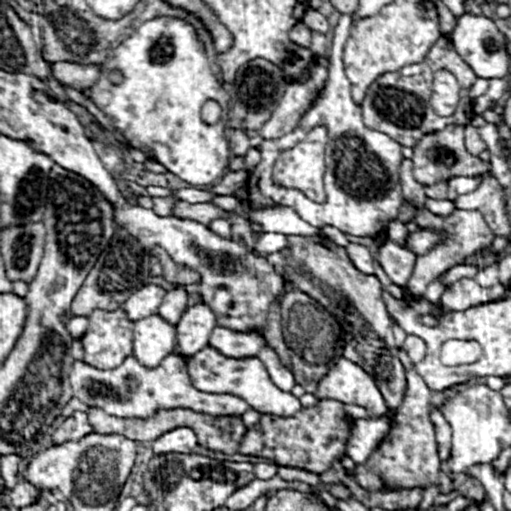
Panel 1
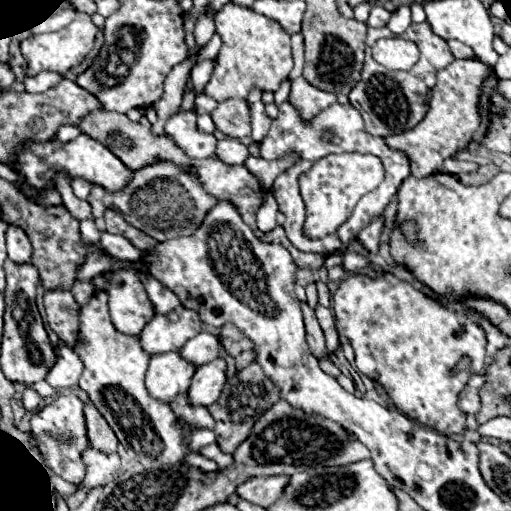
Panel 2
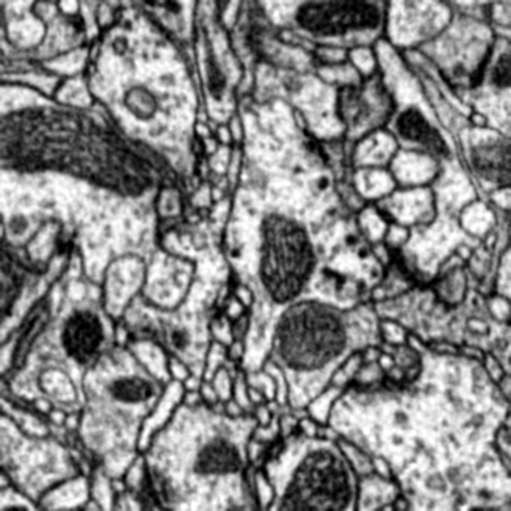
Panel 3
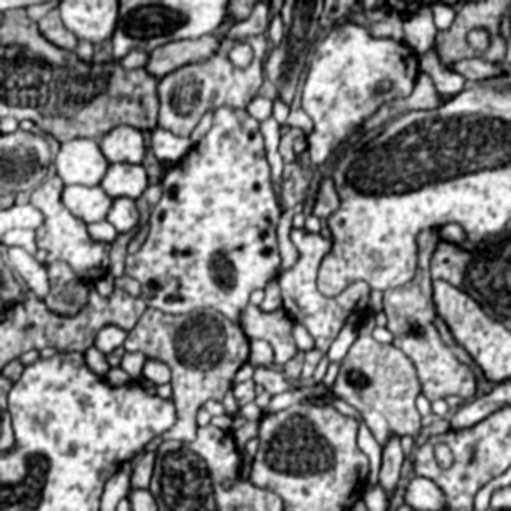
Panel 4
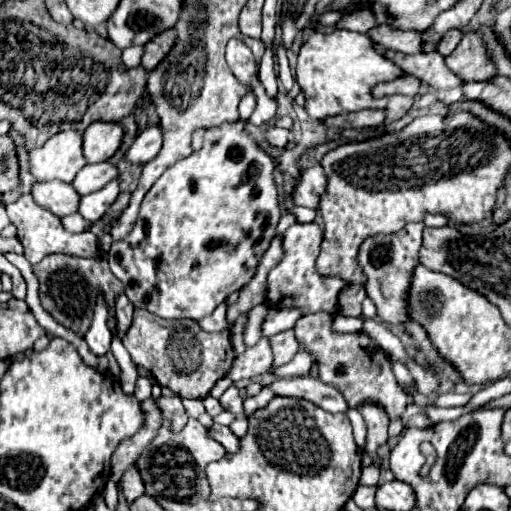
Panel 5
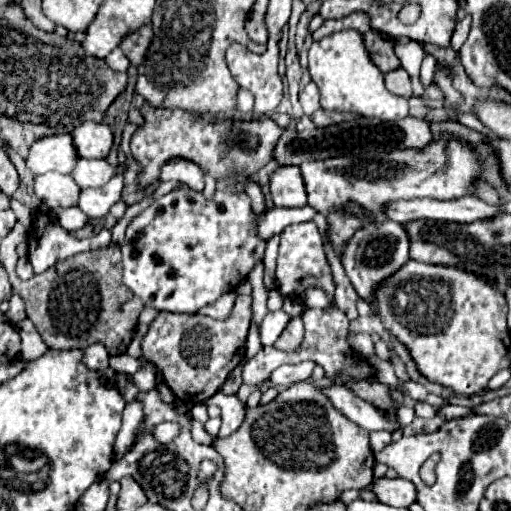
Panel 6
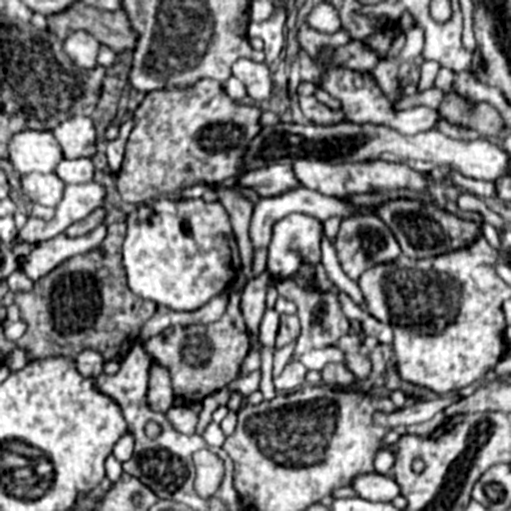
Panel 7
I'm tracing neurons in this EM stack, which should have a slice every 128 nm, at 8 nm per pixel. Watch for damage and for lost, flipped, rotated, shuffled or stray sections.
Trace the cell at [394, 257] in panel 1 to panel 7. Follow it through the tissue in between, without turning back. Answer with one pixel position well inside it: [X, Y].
[289, 331]

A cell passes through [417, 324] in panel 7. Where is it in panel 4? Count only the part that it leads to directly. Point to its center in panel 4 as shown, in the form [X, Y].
[501, 355]

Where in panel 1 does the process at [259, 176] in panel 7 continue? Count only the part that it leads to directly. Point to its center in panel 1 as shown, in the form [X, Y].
[297, 98]

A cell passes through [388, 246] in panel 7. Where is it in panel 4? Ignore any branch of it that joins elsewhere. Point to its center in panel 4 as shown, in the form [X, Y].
[409, 313]

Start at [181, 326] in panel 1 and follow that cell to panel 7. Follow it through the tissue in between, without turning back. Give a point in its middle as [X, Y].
[47, 190]

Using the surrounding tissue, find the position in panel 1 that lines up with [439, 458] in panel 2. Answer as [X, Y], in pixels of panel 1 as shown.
[33, 101]

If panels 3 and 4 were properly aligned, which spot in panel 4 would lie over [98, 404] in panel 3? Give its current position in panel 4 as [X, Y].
[410, 401]

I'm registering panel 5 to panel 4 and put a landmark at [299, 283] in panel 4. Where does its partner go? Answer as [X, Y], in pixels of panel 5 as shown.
[291, 279]

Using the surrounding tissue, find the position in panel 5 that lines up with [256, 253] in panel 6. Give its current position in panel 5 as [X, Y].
[246, 254]

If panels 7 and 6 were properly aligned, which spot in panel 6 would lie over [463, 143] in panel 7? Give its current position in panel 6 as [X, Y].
[467, 141]

